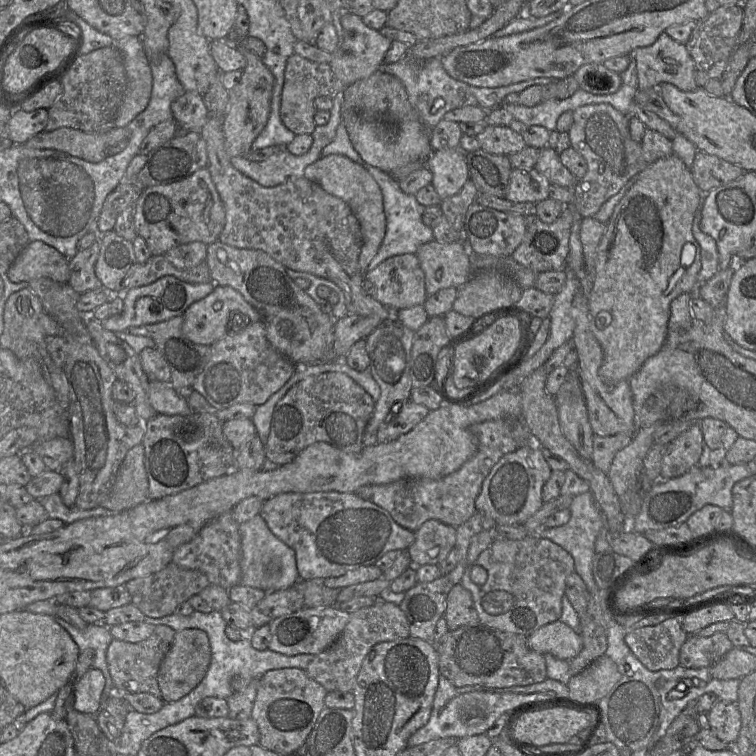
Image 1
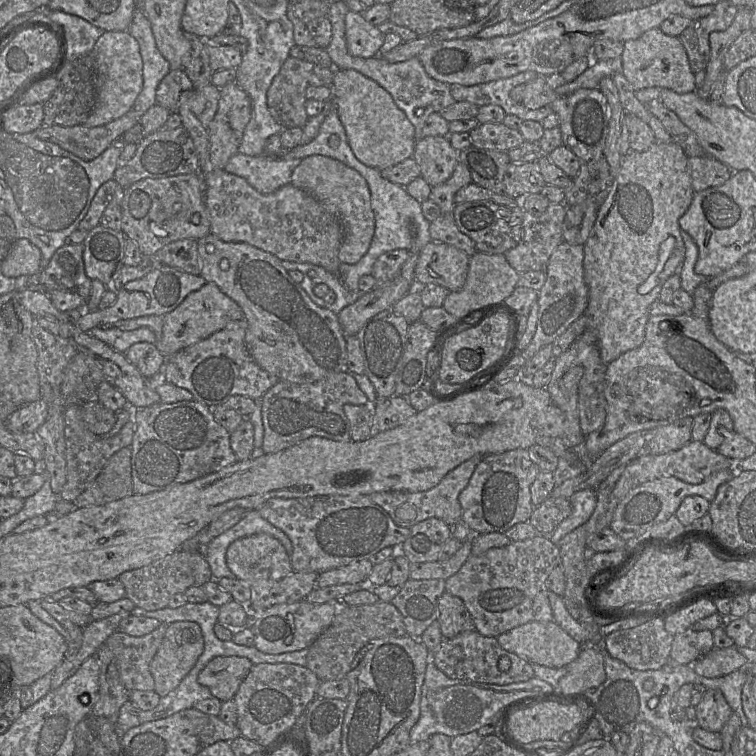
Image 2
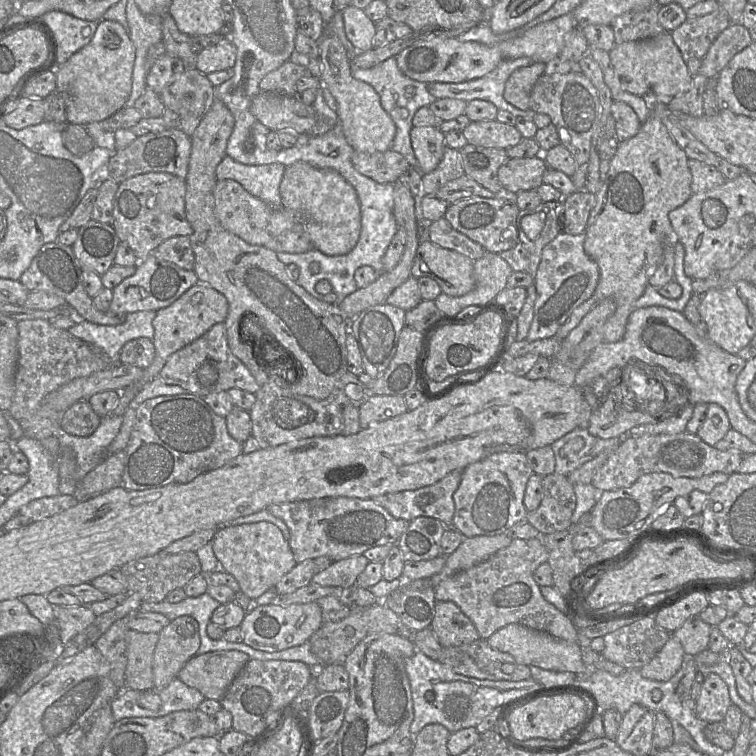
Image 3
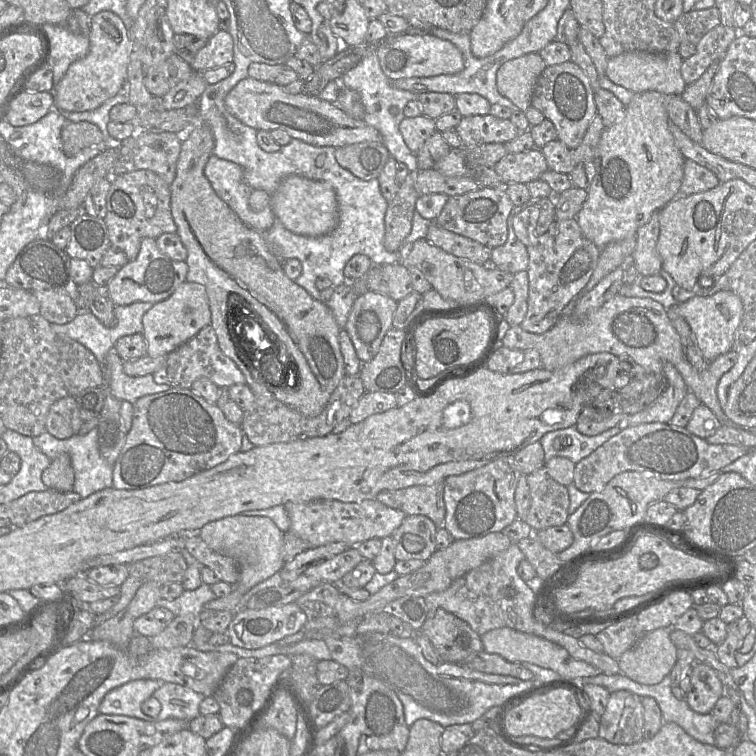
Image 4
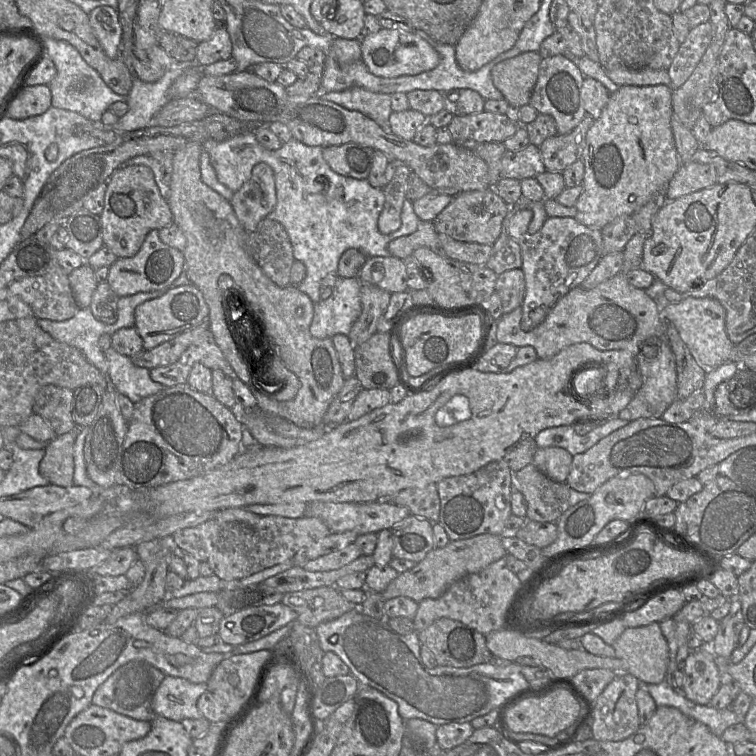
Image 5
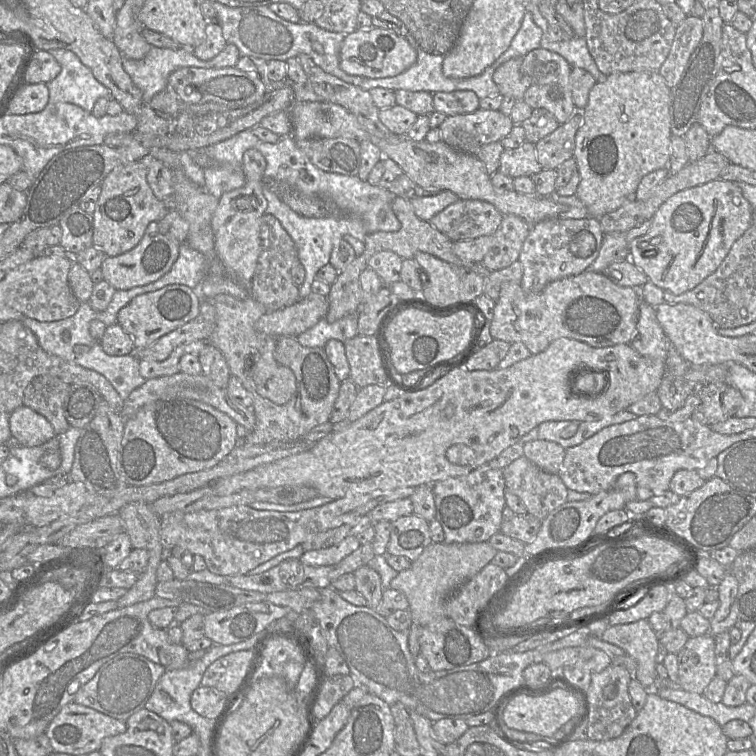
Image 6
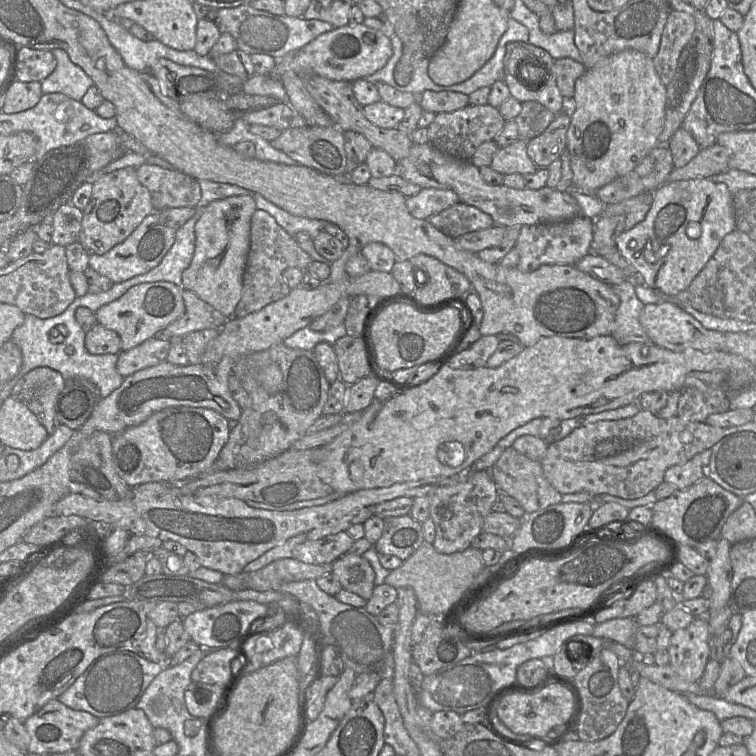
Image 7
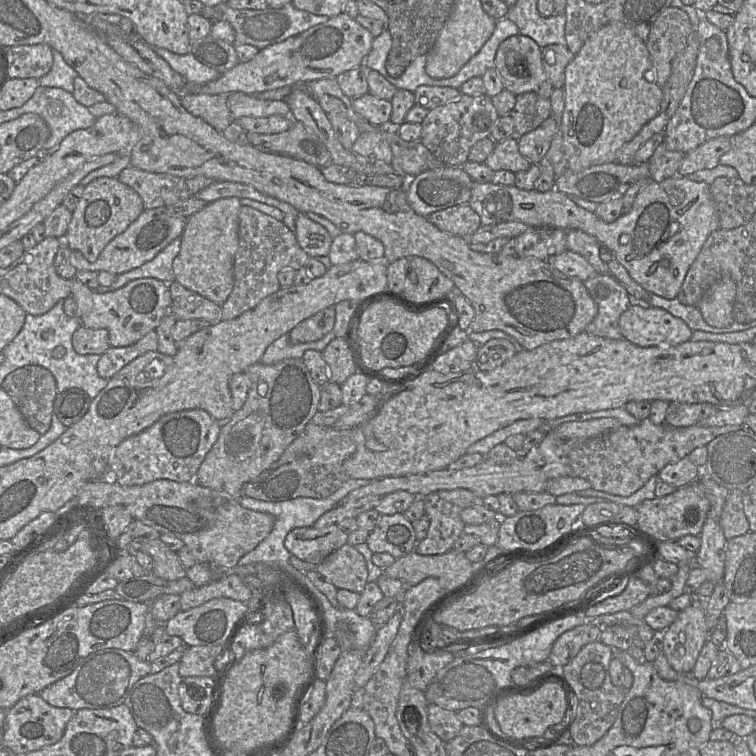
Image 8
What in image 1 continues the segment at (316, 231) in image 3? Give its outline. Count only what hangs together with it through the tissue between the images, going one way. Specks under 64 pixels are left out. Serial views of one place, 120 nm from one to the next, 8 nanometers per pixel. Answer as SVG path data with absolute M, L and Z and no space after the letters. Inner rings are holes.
M340 154L319 158L306 167L304 177L320 184L326 192L342 199L350 206L361 228L363 243L359 255L359 265L365 273L369 263L379 251L386 234L383 195L378 183L362 165Z

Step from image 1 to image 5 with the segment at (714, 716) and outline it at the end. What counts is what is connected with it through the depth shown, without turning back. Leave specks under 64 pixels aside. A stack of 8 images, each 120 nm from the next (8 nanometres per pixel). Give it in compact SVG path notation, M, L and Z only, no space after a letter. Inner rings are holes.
M704 645L702 649L692 649L684 662L683 695L696 704L710 705L721 685L715 654Z

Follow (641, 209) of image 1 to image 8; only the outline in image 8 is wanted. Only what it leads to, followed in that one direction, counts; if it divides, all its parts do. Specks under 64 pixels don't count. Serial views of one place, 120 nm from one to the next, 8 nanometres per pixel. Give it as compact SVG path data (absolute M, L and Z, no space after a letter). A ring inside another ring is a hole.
M621 23L607 24L589 35L580 51L575 54L573 60L565 69L563 91L565 95L565 108L562 115L561 131L564 145L567 149L568 168L574 172L581 172L594 165L616 162L617 151L629 142L647 122L657 115L663 97L662 88L655 81L655 71L644 41Z

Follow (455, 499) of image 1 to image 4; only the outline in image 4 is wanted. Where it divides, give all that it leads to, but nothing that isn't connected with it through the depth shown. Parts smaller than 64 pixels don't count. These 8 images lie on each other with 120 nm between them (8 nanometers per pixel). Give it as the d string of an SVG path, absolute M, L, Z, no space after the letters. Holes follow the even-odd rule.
M444 480L432 485L416 485L398 490L384 490L375 498L406 515L424 515L439 528L445 522Z

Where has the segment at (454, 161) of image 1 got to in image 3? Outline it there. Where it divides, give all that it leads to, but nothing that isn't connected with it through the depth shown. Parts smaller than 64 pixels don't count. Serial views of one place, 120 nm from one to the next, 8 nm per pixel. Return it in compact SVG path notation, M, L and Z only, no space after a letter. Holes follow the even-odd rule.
M413 126L411 146L422 174L432 172L440 163L446 147L445 134L436 126Z

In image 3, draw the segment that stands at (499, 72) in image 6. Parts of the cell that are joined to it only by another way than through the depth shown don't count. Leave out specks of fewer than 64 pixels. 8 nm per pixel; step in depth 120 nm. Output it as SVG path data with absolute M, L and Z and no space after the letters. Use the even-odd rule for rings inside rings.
M533 62L515 70L505 83L504 98L521 110L530 109L530 94L538 80L544 74L546 66L542 62Z

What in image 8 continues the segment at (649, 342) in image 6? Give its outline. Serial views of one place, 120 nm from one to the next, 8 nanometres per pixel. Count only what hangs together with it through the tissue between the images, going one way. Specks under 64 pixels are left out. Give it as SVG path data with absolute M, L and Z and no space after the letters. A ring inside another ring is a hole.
M600 273L585 280L583 284L597 305L597 315L584 331L613 340L623 339L619 318L631 305L626 289L613 277Z

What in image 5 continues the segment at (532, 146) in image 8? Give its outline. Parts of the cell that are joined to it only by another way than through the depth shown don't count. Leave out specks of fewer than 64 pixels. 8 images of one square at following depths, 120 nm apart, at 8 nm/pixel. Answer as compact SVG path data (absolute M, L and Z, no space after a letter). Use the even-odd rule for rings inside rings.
M586 114L571 132L557 134L544 140L539 150L546 171L562 172L575 161L581 159L587 132L594 120Z

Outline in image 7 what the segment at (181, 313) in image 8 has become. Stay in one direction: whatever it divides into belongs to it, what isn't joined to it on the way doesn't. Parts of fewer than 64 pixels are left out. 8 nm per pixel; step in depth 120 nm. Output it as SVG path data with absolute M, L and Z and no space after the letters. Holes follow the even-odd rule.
M183 290L182 298L184 313L161 332L160 338L181 339L191 332L220 329L225 324L227 318L193 292Z

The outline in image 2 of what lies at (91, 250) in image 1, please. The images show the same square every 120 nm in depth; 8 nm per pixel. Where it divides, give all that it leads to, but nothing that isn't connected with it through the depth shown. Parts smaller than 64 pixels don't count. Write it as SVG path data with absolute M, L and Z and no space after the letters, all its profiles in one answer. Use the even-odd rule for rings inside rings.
M83 243L61 246L36 275L36 283L33 284L39 284L47 290L76 293L87 301L92 280L85 273L83 251Z

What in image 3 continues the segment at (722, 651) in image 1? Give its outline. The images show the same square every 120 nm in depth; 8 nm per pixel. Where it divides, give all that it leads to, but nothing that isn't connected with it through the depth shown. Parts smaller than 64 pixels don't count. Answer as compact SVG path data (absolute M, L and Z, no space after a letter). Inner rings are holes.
M694 615L670 633L679 640L686 654L696 655L708 649L711 628L712 626L702 621L698 615Z

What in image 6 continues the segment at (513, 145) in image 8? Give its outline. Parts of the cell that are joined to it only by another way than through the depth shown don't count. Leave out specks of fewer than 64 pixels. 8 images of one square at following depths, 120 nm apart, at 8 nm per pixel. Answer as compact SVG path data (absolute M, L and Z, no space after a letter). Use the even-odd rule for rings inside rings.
M529 141L514 149L504 149L500 156L499 171L512 178L531 177L542 170L536 158L535 144Z

